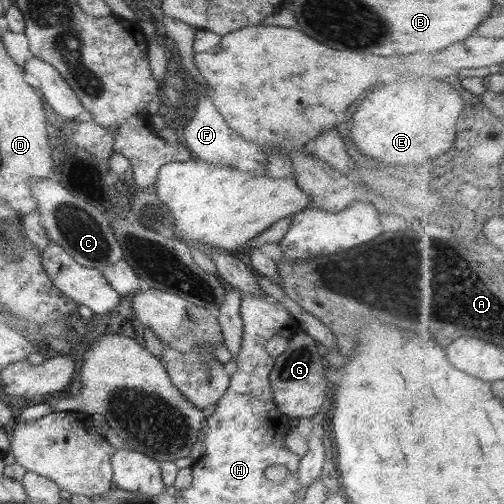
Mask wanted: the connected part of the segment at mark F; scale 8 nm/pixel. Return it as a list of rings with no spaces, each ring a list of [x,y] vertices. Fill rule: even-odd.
[[[198,89],[197,108],[191,120],[183,127],[183,144],[196,157],[207,164],[217,166],[228,166],[251,176],[266,176],[266,156],[264,149],[245,141],[241,136],[235,134],[217,112],[214,104]]]

